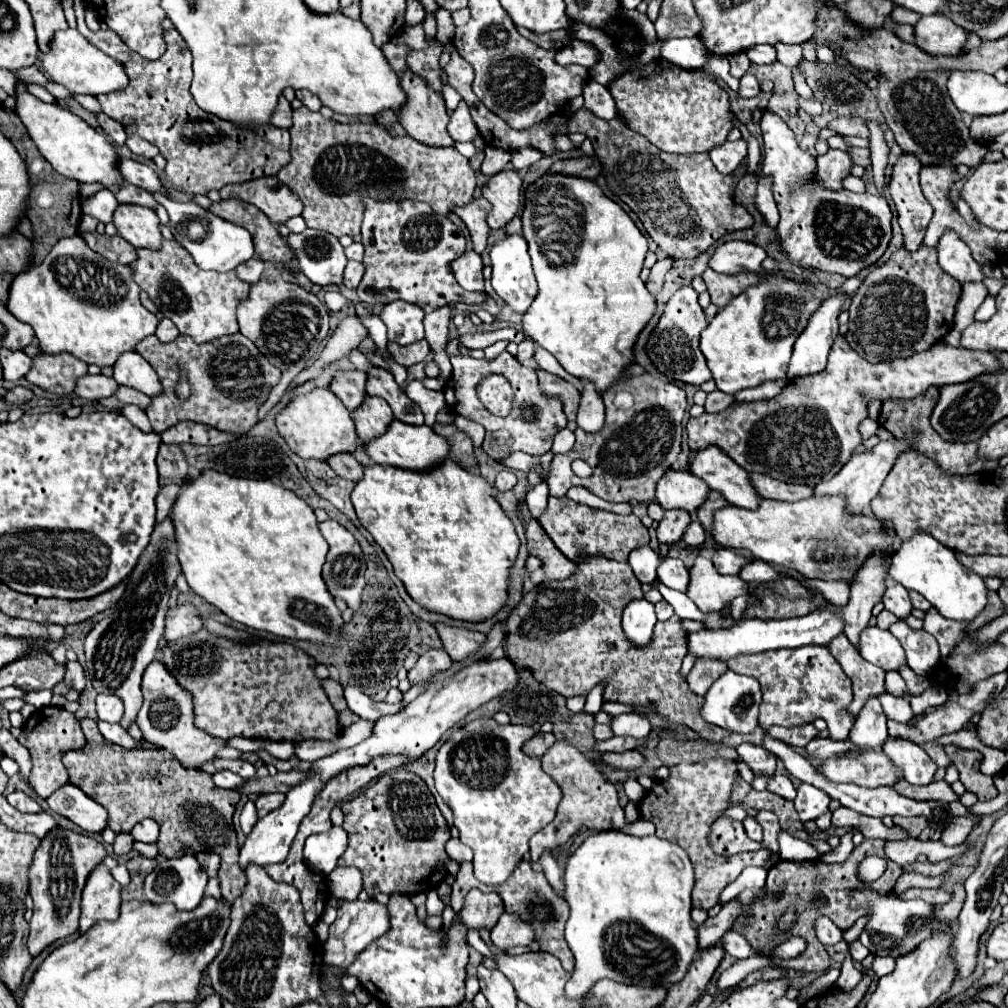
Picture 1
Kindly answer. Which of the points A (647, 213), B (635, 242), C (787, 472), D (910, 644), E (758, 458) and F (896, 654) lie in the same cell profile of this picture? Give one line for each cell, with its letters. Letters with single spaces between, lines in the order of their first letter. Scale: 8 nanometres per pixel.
A
B
C E
D
F

